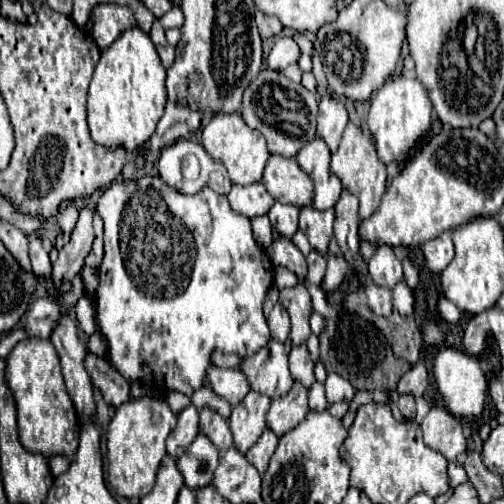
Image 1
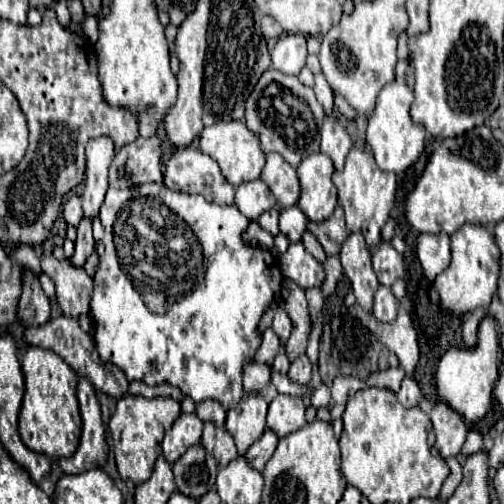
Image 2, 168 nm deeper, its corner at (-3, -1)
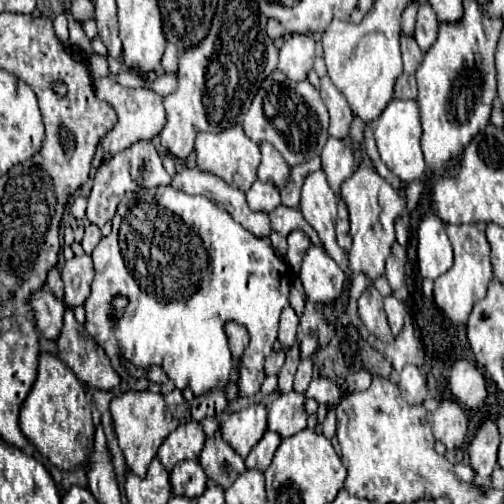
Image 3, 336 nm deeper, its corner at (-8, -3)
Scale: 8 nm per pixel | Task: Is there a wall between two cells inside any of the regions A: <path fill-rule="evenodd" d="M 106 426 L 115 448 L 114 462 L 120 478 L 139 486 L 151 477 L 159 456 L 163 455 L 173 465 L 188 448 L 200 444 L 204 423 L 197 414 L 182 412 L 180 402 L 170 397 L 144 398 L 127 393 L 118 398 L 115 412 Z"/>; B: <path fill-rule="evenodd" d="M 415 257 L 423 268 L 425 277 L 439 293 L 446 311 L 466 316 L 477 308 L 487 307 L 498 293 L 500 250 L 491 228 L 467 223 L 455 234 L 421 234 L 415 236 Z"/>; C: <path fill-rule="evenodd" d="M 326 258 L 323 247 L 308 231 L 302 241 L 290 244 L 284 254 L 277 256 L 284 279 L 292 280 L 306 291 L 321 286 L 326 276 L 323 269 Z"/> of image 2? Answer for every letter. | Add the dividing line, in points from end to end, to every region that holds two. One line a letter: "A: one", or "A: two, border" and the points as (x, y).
A: two, border (182, 412), (164, 432), (161, 441), (162, 454)
B: two, border (450, 237), (450, 261), (448, 266), (432, 282)
C: two, border (303, 241), (303, 246), (318, 261), (323, 263)

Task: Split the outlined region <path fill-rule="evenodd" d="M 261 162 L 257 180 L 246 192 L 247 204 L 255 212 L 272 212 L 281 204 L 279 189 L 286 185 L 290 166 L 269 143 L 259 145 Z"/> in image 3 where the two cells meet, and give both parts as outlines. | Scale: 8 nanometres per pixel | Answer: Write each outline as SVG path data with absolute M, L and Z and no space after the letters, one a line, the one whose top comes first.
M269 143L259 145L261 162L257 171L257 180L272 182L276 188L282 189L290 175L290 166L282 158L280 152Z
M254 181L246 192L247 204L255 212L272 212L281 204L279 188L272 182Z

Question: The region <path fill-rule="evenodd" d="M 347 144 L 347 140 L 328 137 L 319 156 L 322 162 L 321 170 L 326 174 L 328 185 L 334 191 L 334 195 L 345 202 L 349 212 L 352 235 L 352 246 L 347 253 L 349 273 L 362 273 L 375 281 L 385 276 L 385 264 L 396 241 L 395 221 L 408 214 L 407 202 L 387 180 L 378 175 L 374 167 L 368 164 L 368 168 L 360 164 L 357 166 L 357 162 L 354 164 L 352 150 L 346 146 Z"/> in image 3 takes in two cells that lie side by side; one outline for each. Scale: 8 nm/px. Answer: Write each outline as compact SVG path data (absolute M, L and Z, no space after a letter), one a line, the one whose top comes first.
M328 137L319 156L322 162L321 170L326 174L328 185L337 199L341 199L341 185L352 176L357 166L357 162L354 164L352 150L347 144L347 140Z
M356 166L355 172L341 185L341 199L349 212L352 246L348 251L349 273L365 274L375 281L385 276L385 264L389 258L395 238L395 221L408 214L405 197L400 197L387 180L380 177L374 167Z

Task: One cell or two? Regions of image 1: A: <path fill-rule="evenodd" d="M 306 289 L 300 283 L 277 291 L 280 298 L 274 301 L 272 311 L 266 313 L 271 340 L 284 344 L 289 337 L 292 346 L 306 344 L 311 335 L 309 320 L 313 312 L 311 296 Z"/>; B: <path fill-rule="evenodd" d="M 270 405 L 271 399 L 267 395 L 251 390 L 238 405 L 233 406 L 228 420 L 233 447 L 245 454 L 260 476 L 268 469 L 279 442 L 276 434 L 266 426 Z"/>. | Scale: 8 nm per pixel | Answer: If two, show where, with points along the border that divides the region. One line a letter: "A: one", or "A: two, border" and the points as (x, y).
A: two, border (277, 299), (288, 313), (290, 321), (289, 336)
B: two, border (267, 428), (247, 449), (245, 454)

